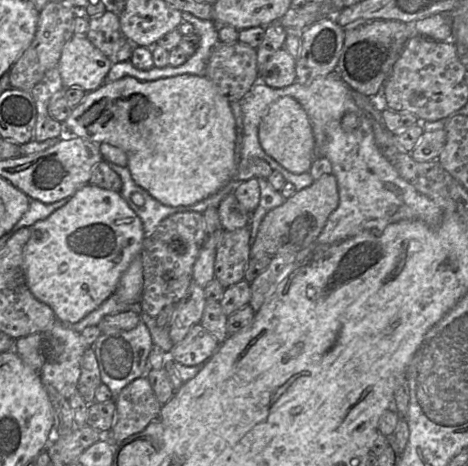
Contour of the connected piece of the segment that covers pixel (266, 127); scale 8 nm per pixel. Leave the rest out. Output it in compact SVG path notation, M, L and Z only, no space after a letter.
M291 96L281 97L267 108L259 126L259 142L265 153L294 174L309 172L316 157L309 117L301 104Z

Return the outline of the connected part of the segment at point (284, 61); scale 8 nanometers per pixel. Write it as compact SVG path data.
M284 48L276 51L263 65L260 80L272 88L283 88L296 81L296 59Z

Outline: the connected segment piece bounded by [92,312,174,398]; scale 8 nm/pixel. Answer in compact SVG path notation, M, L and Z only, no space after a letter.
M141 312L140 317L141 321L134 329L102 332L92 346L98 361L101 381L109 387L113 398L133 380L146 376L149 370L148 357L153 346L169 355L174 345L169 337L168 329L160 328L156 318Z

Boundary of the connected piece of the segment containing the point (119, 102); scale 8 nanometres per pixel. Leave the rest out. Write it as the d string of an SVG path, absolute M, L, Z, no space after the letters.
M182 74L173 77L160 78L154 81L141 81L131 76L123 77L110 83L103 83L94 91L88 92L83 101L73 108L70 116L62 123L69 131L78 137L87 139L97 144L109 143L123 150L128 158L131 176L135 183L146 190L153 198L166 206L193 205L219 191L234 179L237 173L236 163L236 127L235 119L229 100L223 96L218 88L205 76Z

